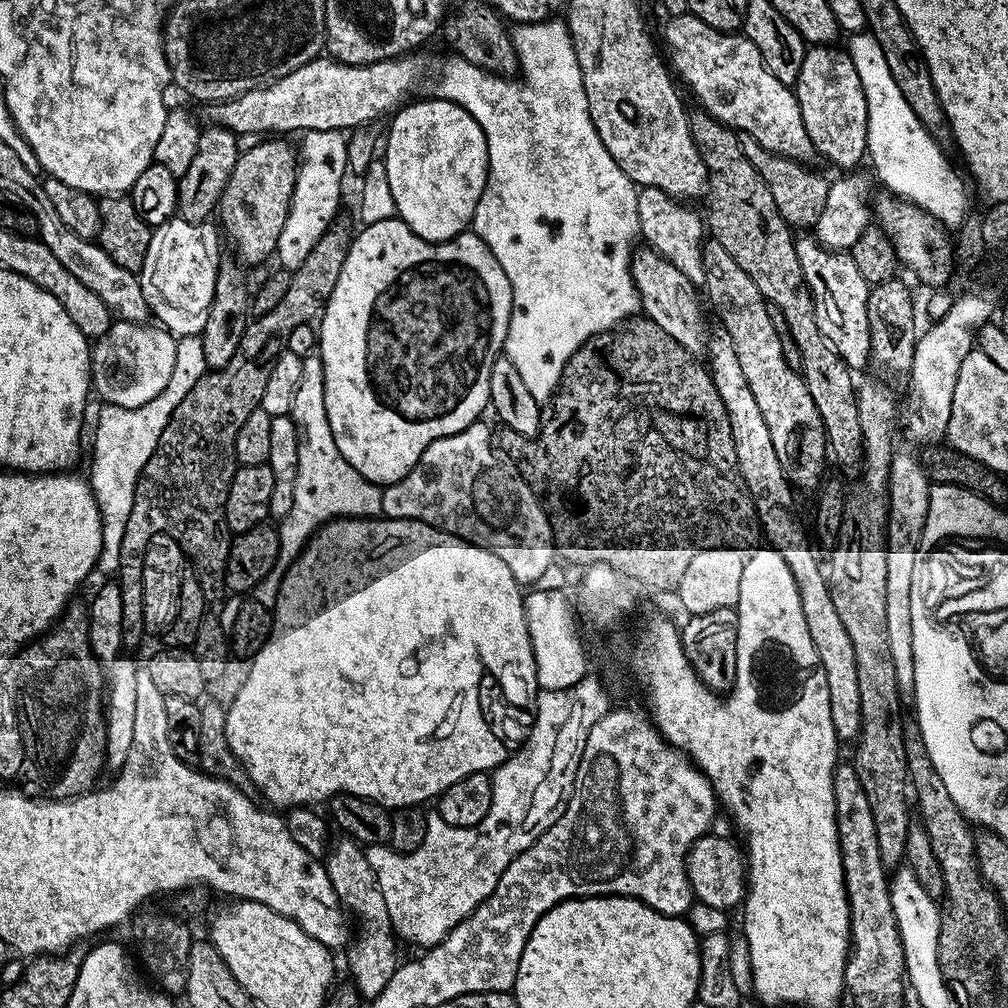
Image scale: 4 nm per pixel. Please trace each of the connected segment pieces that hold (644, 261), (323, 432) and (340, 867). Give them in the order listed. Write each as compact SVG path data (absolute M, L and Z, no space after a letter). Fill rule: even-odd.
M640 247L632 253L632 277L640 295L643 315L662 326L662 330L666 330L666 334L670 334L670 338L674 338L674 342L678 342L687 352L703 353L710 333L704 329L705 305L702 300L700 305L700 300L696 297L697 285L691 284L669 260L662 258L654 249Z
M313 354L304 357L302 366L302 382L298 382L298 394L294 394L294 406L290 413L293 420L302 429L300 441L300 457L298 458L298 478L294 482L294 506L290 506L290 514L279 521L280 549L278 550L278 562L276 568L270 570L268 577L254 589L254 599L260 604L271 605L276 599L280 589L280 577L297 558L300 552L312 539L312 535L329 520L342 520L345 518L376 518L382 513L382 494L384 488L378 484L371 484L334 446L334 434L330 434L330 426L326 418L326 398L324 397L324 367L319 355Z
M340 839L329 847L323 866L334 886L334 894L338 894L341 904L355 919L356 916L360 919L360 937L357 940L355 937L346 948L348 972L352 975L351 983L356 991L365 1001L370 1001L382 994L398 967L396 948L392 945L394 929L386 910L386 898L382 898L382 890L378 886L378 874L374 874L374 866L370 866L364 848L353 839Z

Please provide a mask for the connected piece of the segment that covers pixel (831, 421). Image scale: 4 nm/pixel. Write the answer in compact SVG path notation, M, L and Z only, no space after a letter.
M703 110L691 113L688 121L694 146L702 158L702 162L708 171L708 187L706 189L706 201L708 200L708 216L706 212L706 228L711 239L718 243L750 274L754 286L763 294L772 308L782 310L782 318L790 330L790 338L794 338L794 346L798 346L800 355L800 367L798 369L806 382L806 390L810 390L810 398L814 398L814 406L818 406L818 414L822 418L824 434L828 437L828 447L831 459L836 459L844 468L859 469L864 454L862 442L862 426L858 423L858 402L856 401L857 381L852 381L853 369L848 367L846 361L834 350L834 346L822 334L822 330L816 321L816 307L812 301L812 291L808 283L804 281L802 266L798 262L796 242L793 229L782 218L778 210L778 202L774 202L774 194L770 194L770 186L762 178L762 174L742 154L740 136L731 128L720 124Z

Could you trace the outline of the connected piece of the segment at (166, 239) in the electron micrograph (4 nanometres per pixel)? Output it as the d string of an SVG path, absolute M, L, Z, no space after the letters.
M177 214L152 228L146 262L142 262L138 273L149 313L153 317L157 316L160 319L157 321L177 338L199 336L203 333L206 318L214 302L222 263L222 236L217 225L201 222L199 219L183 220L182 216Z

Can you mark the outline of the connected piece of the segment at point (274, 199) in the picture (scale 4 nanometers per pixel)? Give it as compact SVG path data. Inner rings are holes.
M264 138L253 149L240 154L226 182L226 190L222 190L218 224L227 243L228 240L232 243L233 250L245 265L260 264L267 256L271 257L278 246L282 228L286 226L296 185L298 152L284 140L287 139Z

